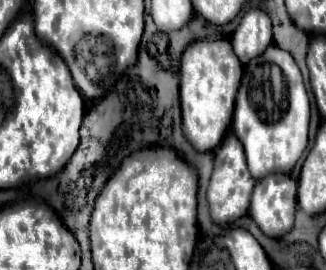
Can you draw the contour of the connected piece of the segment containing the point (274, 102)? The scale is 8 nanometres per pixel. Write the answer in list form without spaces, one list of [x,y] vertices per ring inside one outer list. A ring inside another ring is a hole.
[[[270,45],[262,57],[256,57],[244,67],[242,85],[236,99],[234,123],[232,131],[242,141],[246,163],[252,177],[258,181],[270,173],[290,173],[296,161],[302,157],[308,145],[308,119],[310,119],[310,101],[306,95],[288,95],[288,93],[304,93],[304,81],[298,65],[290,57],[290,53]],[[280,67],[282,73],[282,91],[286,97],[274,89],[274,81],[270,81],[270,69]]]

